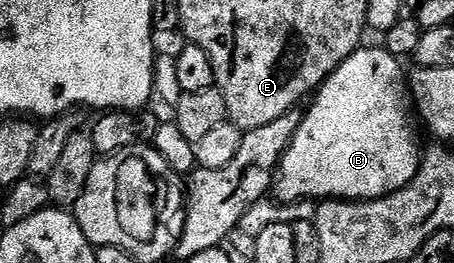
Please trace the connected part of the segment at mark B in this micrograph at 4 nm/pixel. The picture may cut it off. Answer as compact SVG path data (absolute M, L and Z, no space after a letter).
M359 48L326 82L322 82L315 97L308 103L309 111L304 111L293 143L285 149L277 168L275 194L282 203L299 202L301 199L383 198L403 188L417 175L423 150L417 147L418 123L415 121L415 106L407 89L406 71L401 71L402 63L388 50L365 49Z

